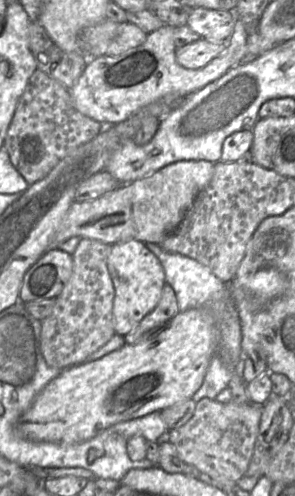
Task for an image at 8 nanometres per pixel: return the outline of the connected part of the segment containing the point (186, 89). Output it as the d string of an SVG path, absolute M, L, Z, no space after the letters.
M237 19L224 52L205 67L189 70L176 61L174 31L174 27L165 24L149 33L146 41L136 48L118 56L103 56L88 61L78 81L69 89L77 111L103 126L123 122L145 106L165 97L186 98L203 89L241 64L246 54L248 32L241 19Z

